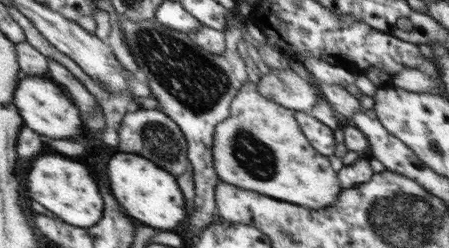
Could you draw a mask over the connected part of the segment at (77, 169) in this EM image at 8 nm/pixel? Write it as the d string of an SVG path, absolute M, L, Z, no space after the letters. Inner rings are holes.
M47 151L33 160L33 169L29 173L29 193L35 201L43 203L43 206L57 213L61 219L77 227L90 229L103 219L105 199L101 187L93 173L83 163Z

